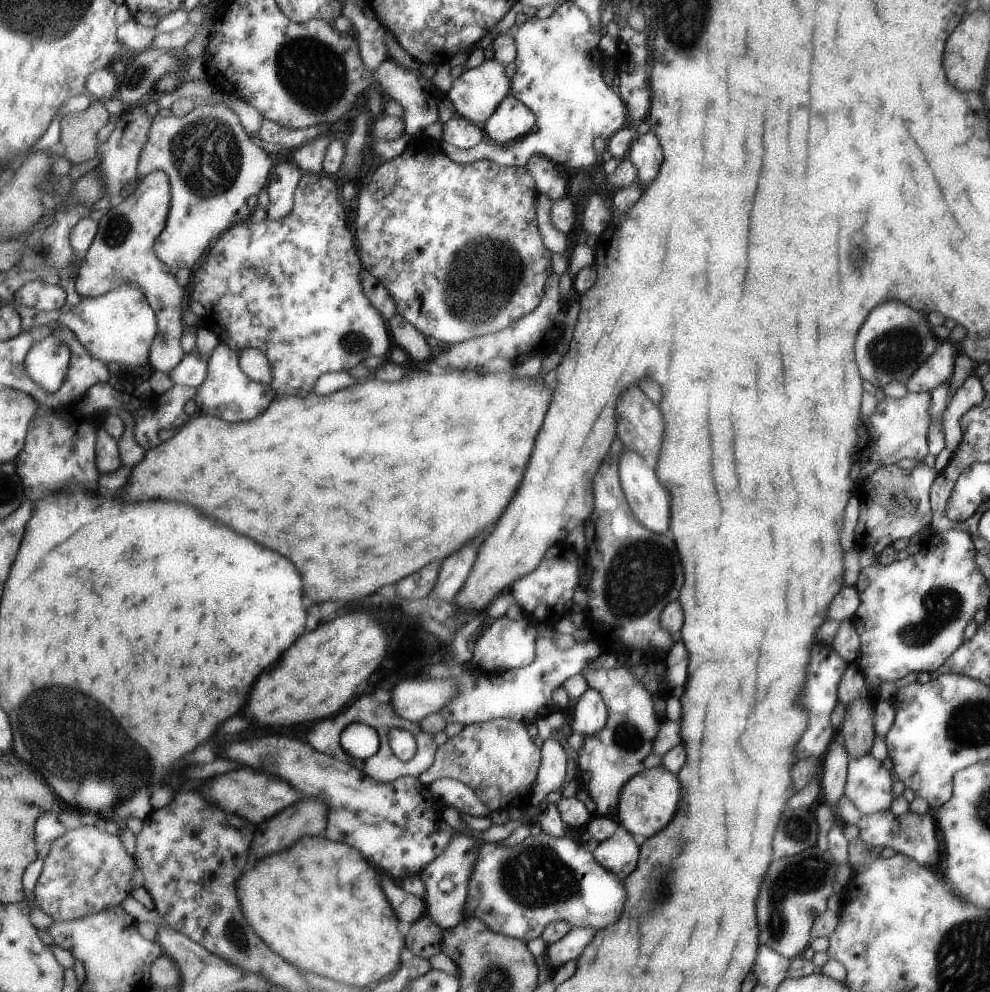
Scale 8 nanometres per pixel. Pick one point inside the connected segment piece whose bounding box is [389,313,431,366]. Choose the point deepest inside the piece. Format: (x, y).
(405, 335)

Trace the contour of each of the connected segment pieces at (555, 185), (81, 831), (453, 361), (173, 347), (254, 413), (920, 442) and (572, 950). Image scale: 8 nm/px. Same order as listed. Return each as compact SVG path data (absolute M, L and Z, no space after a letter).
M533 155L524 167L535 179L539 194L548 196L552 201L560 200L561 197L566 196L567 182L563 180L563 176L559 176L554 163L539 155Z
M87 825L68 830L65 835L58 838L44 861L44 871L39 877L34 896L36 905L54 921L72 921L121 906L121 902L129 898L134 891L132 882L139 868L136 857L129 852L118 834L109 834L95 826Z
M556 273L550 274L544 282L543 300L540 304L527 313L517 322L512 322L503 330L496 333L487 333L480 337L473 337L465 342L457 343L449 347L449 352L441 352L435 358L435 364L439 368L449 368L451 370L473 370L480 368L491 358L503 358L509 360L513 365L519 365L529 357L539 355L543 357L551 353L551 350L557 344L561 330L563 330L563 322L565 322L565 304L561 304L561 296L559 296L559 275Z
M153 171L138 182L136 190L116 207L107 209L100 220L97 236L80 262L76 287L79 296L100 297L121 285L132 283L149 298L158 318L158 333L153 339L150 364L155 370L170 373L186 355L182 345L183 300L185 290L175 278L175 268L165 264L155 252L154 242L168 225L172 209L172 182L165 171Z
M219 343L212 352L207 380L198 388L194 398L196 405L189 419L195 416L213 415L227 422L253 420L271 406L277 396L276 390L267 383L257 382L240 367L240 354L227 343Z
M906 392L903 397L899 400L890 399L885 397L879 404L876 404L875 411L871 416L868 418L861 418L861 442L857 442L857 454L859 454L859 460L863 462L861 466L863 466L866 462L876 462L878 465L893 465L901 458L911 458L917 461L921 461L923 457L928 453L928 422L929 422L929 415L928 415L928 404L931 400L931 394L928 392L924 393L909 393Z
M571 927L566 935L546 946L543 954L546 956L546 966L551 969L551 974L565 962L575 961L587 946L587 942L592 940L595 932L591 927Z

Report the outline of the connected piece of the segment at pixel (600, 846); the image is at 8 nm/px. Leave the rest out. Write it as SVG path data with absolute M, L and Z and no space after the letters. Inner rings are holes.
M619 831L605 840L599 841L591 854L605 870L612 871L623 880L636 868L637 844L635 836L629 832Z

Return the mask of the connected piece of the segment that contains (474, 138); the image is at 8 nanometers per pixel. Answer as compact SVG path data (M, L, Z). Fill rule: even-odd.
M453 114L442 124L442 140L455 148L467 150L486 140L486 137L476 123Z

